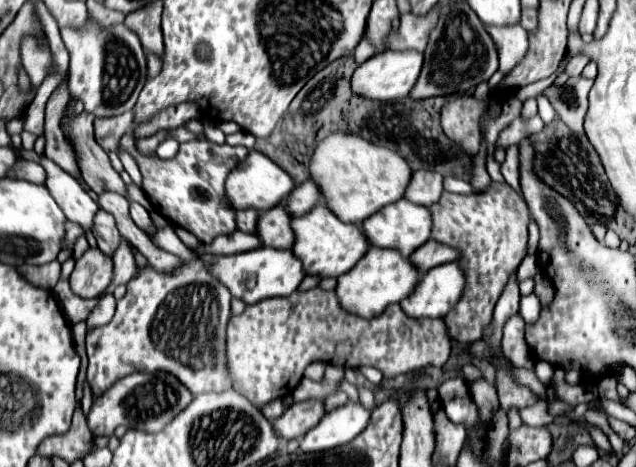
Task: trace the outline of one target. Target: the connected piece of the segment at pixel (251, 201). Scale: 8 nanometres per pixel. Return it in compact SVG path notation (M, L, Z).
M249 151L245 161L239 161L239 165L229 173L225 181L225 199L229 201L229 207L233 211L241 209L265 211L273 209L273 205L279 205L293 191L293 187L295 187L293 179L279 165L275 165L269 157L265 157L259 151Z

